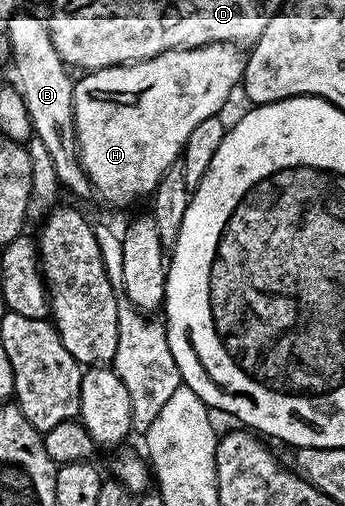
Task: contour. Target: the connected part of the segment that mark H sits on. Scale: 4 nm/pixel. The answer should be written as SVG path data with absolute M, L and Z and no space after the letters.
M206 43L203 47L194 47L193 49L185 49L184 51L166 51L152 59L146 59L140 63L128 63L126 67L106 67L100 71L88 71L82 76L83 80L74 84L72 93L72 117L75 123L75 141L78 147L78 159L83 167L84 173L90 186L93 188L94 194L99 194L105 202L111 207L127 207L130 203L135 203L139 198L150 196L155 187L161 181L161 177L169 169L169 165L173 165L183 154L183 146L189 137L189 133L193 133L196 125L201 125L201 121L205 121L205 117L213 117L222 112L222 107L226 105L227 98L240 86L243 77L243 65L245 55L236 44L233 43Z

